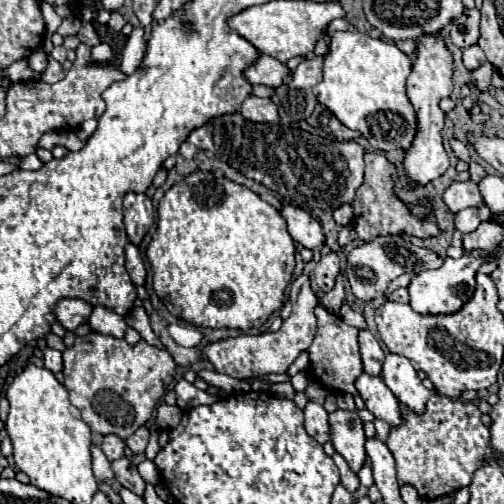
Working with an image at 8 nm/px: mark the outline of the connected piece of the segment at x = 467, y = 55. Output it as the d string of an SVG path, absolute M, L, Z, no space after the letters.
M470 46L462 54L462 62L464 62L464 66L468 70L476 70L476 68L480 68L486 62L486 56L484 56L484 52L482 52L480 46Z

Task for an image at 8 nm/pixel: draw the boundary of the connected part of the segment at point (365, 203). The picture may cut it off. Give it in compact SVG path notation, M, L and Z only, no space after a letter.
M380 152L364 154L364 162L366 162L364 184L356 190L356 198L352 200L354 230L356 230L356 236L360 240L370 242L376 236L386 236L386 234L408 234L408 236L426 240L426 238L432 238L432 236L440 234L438 224L434 220L430 220L430 216L422 218L422 216L410 212L410 208L394 194L396 168L394 168L394 164L390 164L386 160L384 154L380 154Z

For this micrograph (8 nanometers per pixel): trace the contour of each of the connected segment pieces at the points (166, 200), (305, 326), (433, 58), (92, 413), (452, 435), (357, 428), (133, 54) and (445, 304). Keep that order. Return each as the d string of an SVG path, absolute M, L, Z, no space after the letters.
M196 170L192 174L188 174L184 180L176 182L160 200L158 204L158 230L156 236L152 238L146 256L150 260L150 268L154 274L154 290L158 294L158 298L162 302L170 302L174 306L178 306L182 310L182 320L194 326L202 326L202 328L238 328L238 330L250 330L250 328L260 328L268 316L276 310L282 308L284 302L284 290L292 280L292 272L294 272L294 240L288 234L286 228L286 220L282 218L282 214L270 206L268 202L264 202L258 194L254 194L252 190L248 190L242 184L236 184L232 180L228 180L220 170L216 172L202 172Z
M300 274L292 286L290 286L290 302L292 302L292 314L278 332L272 334L258 334L258 336L238 336L228 338L220 342L208 344L206 358L214 364L216 372L228 374L232 378L246 378L246 376L258 376L268 372L286 372L288 366L298 358L300 352L304 352L316 334L316 316L314 308L318 306L318 300L310 288L310 278L306 274Z
M420 36L418 56L414 60L414 68L408 78L408 98L418 118L418 134L404 156L404 168L408 176L414 180L412 186L424 186L448 170L448 154L442 144L444 112L440 110L438 102L440 98L450 96L450 92L452 92L452 54L448 52L440 36Z
M92 332L88 336L76 338L74 346L64 350L62 372L64 372L64 386L70 392L70 402L82 412L82 420L98 434L104 434L104 436L116 434L122 440L126 440L130 434L134 434L140 426L144 426L150 420L158 400L166 392L164 380L174 380L176 362L164 348L150 346L146 340L140 340L138 344L130 346L126 340Z
M432 394L424 414L414 414L406 406L402 406L402 410L406 414L406 422L398 428L392 428L386 444L396 460L398 482L412 484L420 498L432 500L454 494L472 482L474 470L482 466L486 456L494 456L488 444L490 432L480 422L482 414L476 404Z
M334 410L328 414L330 422L330 436L336 452L348 462L350 470L358 474L366 460L366 450L364 450L364 428L358 412L350 410Z
M134 28L130 38L128 38L128 44L122 52L122 62L120 62L120 72L130 76L136 68L138 68L138 62L142 60L142 54L146 50L146 40L142 38L144 30L142 28Z
M470 250L458 260L446 258L440 268L426 270L426 272L414 276L408 286L412 310L418 314L454 314L454 312L458 312L472 298L474 288L476 288L476 272L488 260L492 260L490 252Z

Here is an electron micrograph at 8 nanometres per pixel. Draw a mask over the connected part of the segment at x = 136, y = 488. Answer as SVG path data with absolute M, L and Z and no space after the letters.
M128 458L114 460L114 462L112 462L112 470L114 470L114 474L116 474L116 480L118 480L124 488L128 488L128 490L132 490L134 494L142 496L142 492L144 492L144 480L142 480L142 476L138 474L136 466L134 466Z

